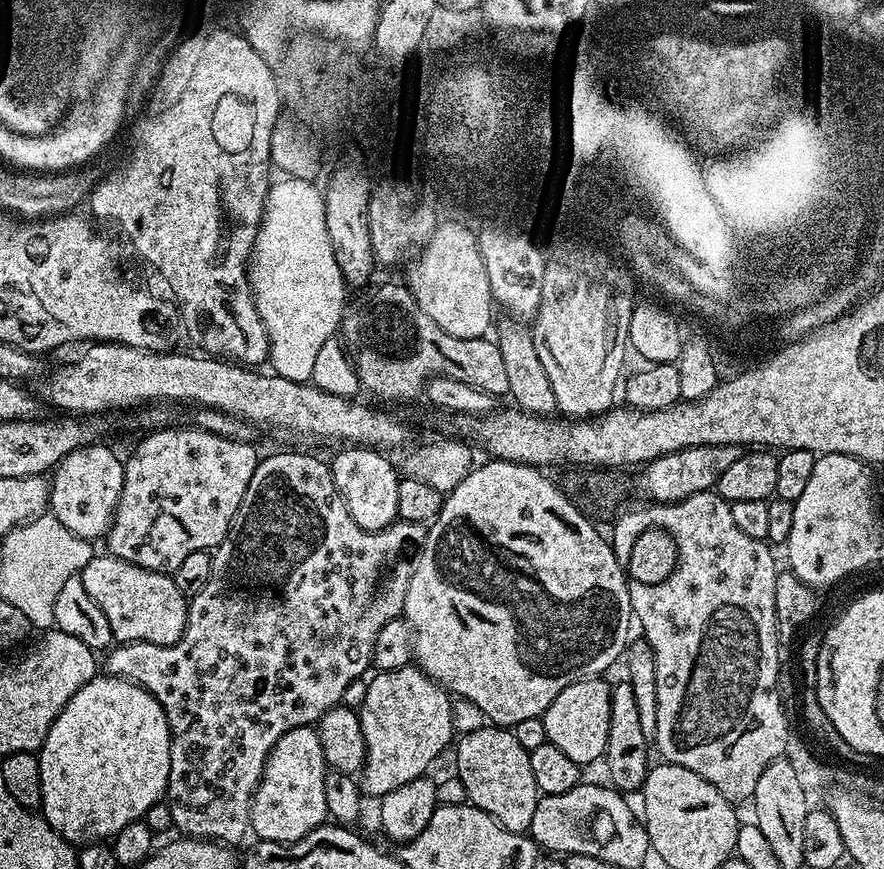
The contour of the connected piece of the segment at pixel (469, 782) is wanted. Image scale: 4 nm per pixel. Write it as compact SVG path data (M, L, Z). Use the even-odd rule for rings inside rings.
M481 724L457 739L456 770L469 803L490 814L512 833L527 833L540 797L531 771L529 753L519 745L511 729L503 725Z

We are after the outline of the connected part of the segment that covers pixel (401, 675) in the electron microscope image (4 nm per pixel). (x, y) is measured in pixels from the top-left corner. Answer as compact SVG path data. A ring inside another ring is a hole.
M415 666L376 672L373 677L364 692L364 701L358 704L362 738L366 742L364 767L359 773L358 784L367 795L369 792L373 798L379 798L425 775L436 756L443 754L448 743L453 743L454 700Z

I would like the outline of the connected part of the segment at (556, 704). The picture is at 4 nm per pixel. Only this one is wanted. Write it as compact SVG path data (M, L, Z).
M604 678L576 680L550 706L542 717L548 735L547 743L556 744L577 762L599 761L604 753L604 738L610 734L610 694L612 684Z

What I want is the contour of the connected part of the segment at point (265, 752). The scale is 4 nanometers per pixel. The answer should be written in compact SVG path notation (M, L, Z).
M276 452L265 460L263 457L257 463L254 478L250 478L250 486L246 486L246 494L242 494L242 502L228 524L227 534L212 552L210 578L206 586L202 586L202 590L198 590L188 601L188 621L182 638L166 646L146 642L117 643L105 655L109 656L105 660L103 657L102 660L102 668L107 675L121 676L124 680L133 680L136 684L141 684L160 703L166 714L166 722L172 735L166 803L173 816L173 825L177 833L197 840L219 842L225 846L235 846L244 835L249 835L252 795L260 784L274 742L278 742L278 738L282 738L282 734L290 730L315 725L326 710L335 708L345 699L348 687L364 671L369 671L378 630L382 630L386 622L397 619L403 611L406 586L412 573L412 561L424 544L425 531L425 525L401 519L373 532L358 526L358 522L350 518L350 510L346 510L334 486L331 467L325 461L323 464L316 456L307 456L304 452Z

